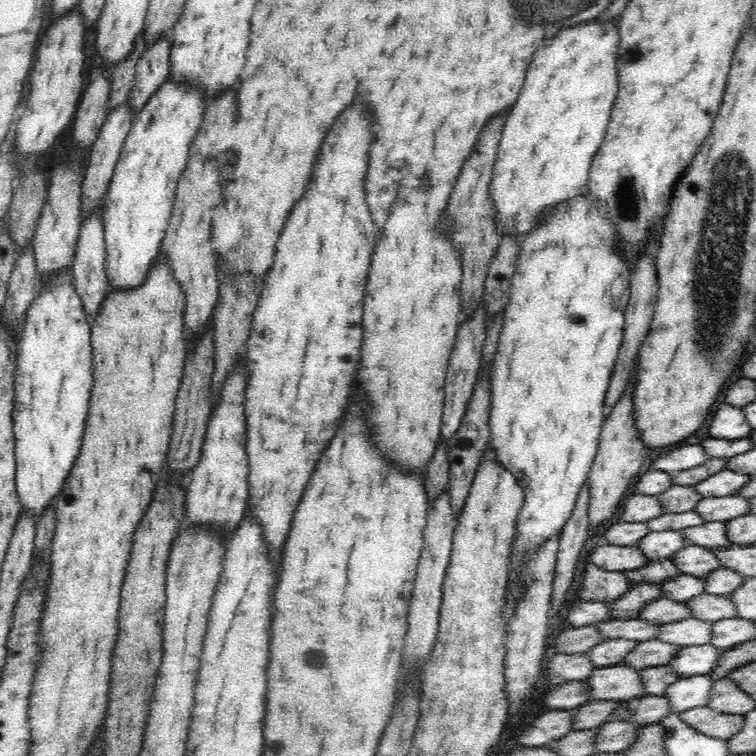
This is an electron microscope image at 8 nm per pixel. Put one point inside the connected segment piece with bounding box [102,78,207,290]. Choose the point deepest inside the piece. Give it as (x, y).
(138, 204)

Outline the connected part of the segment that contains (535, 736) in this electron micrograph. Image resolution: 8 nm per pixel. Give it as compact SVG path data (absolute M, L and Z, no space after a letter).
M549 709L533 718L532 724L519 734L517 743L526 747L547 746L572 731L572 720L574 710Z

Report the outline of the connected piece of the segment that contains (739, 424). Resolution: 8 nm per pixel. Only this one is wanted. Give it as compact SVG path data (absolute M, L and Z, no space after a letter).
M720 403L710 419L709 434L712 437L740 440L748 437L751 430L744 411L728 403Z

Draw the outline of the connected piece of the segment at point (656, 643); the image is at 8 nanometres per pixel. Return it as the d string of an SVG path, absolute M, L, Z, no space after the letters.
M658 638L638 642L638 646L624 658L622 664L635 669L666 666L676 658L681 646L664 642Z

